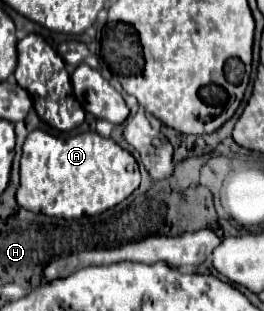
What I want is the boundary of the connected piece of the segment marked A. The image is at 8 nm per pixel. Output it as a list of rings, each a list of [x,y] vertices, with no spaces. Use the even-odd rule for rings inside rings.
[[[36,129],[24,141],[16,201],[32,213],[78,219],[84,215],[98,215],[122,203],[138,185],[140,171],[136,159],[112,139],[104,139],[94,131],[52,135]]]

